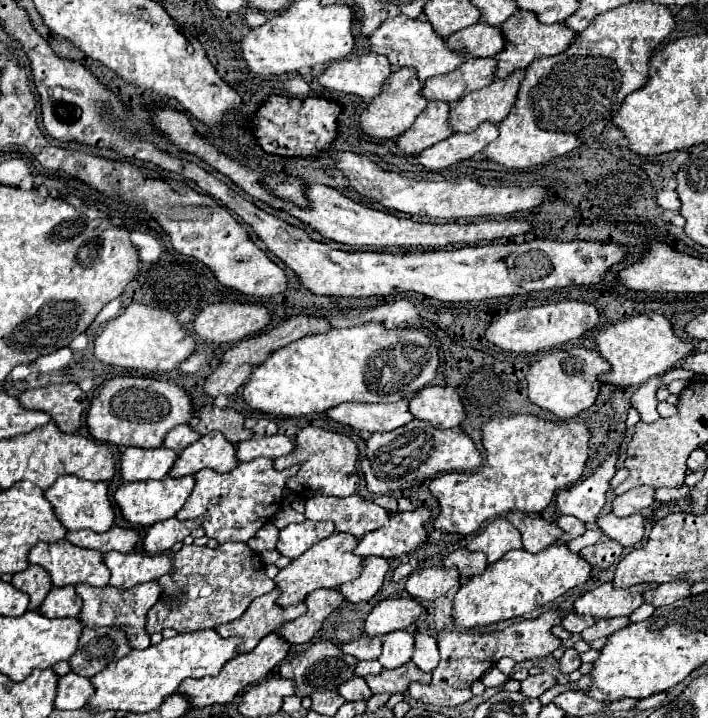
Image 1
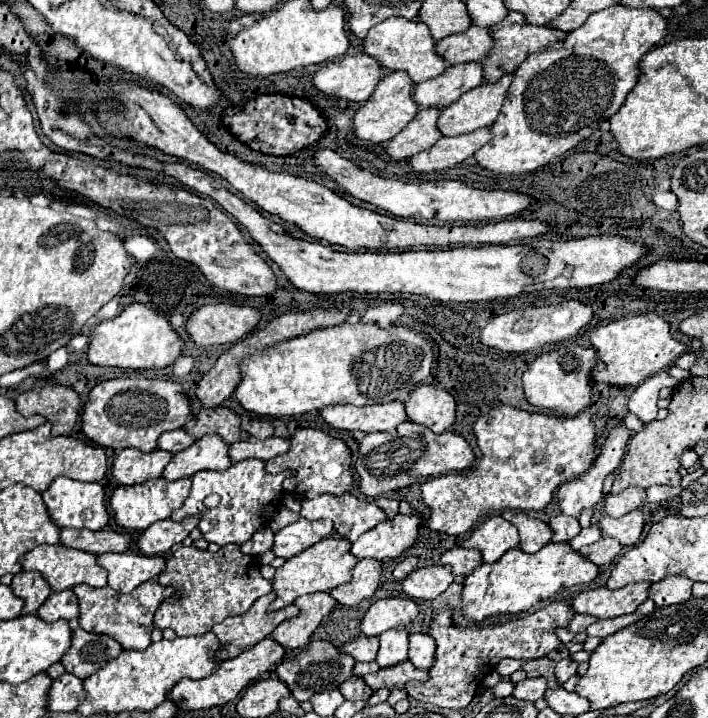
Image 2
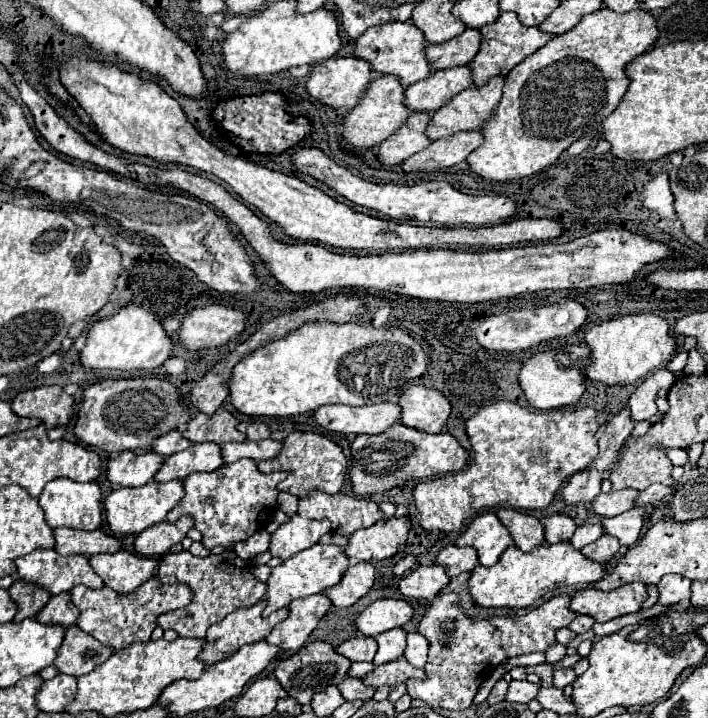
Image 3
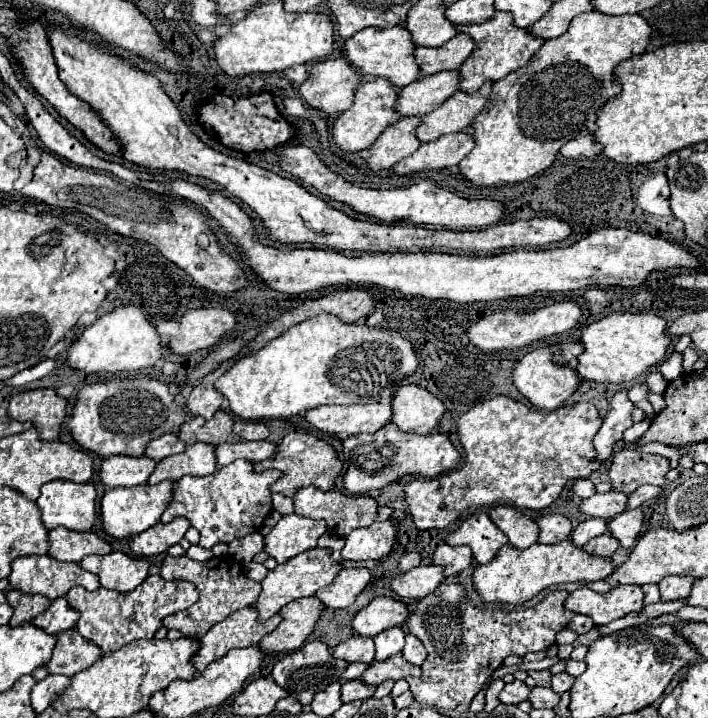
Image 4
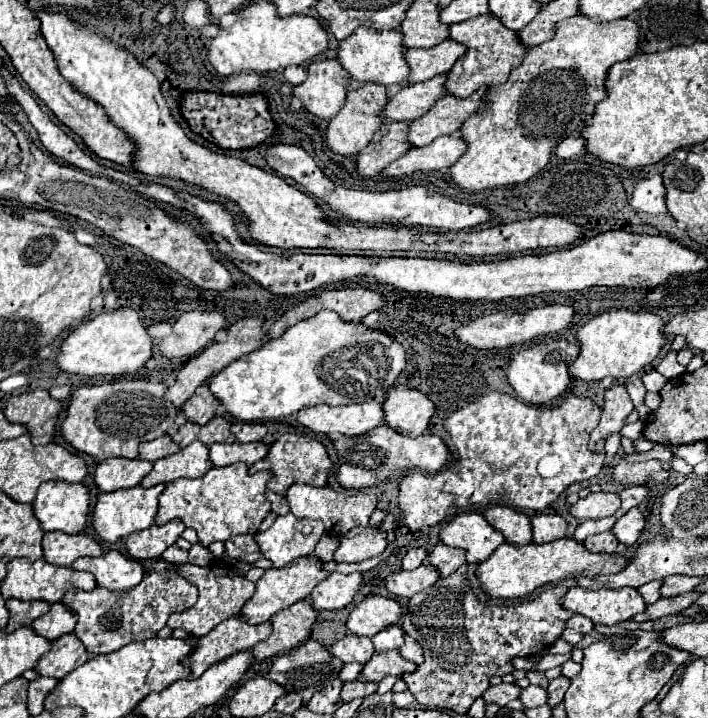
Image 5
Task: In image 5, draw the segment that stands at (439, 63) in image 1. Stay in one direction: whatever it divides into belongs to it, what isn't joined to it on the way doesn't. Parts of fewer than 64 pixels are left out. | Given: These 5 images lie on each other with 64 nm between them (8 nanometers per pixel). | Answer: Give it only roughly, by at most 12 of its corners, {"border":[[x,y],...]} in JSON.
{"border":[[360,26],[338,44],[356,82],[404,84],[402,34]]}

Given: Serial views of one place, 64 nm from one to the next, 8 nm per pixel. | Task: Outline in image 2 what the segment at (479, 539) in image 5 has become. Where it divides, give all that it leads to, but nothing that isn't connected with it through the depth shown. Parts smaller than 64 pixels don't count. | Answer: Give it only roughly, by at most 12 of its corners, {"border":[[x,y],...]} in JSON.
{"border":[[494,514],[478,524],[462,546],[496,562],[518,546],[518,530]]}

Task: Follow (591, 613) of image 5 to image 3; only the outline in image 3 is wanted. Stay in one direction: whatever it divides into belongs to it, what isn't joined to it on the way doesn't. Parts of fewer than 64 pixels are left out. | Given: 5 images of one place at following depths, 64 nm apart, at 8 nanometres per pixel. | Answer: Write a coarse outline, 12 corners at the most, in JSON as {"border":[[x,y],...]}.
{"border":[[642,582],[610,592],[584,588],[568,608],[608,622],[640,610],[648,594]]}

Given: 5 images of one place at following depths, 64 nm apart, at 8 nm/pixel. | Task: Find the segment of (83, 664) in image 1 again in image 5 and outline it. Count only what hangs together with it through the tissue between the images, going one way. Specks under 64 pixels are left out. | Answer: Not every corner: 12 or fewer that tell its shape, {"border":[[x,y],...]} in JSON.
{"border":[[74,634],[52,642],[36,662],[40,676],[64,678],[90,654]]}

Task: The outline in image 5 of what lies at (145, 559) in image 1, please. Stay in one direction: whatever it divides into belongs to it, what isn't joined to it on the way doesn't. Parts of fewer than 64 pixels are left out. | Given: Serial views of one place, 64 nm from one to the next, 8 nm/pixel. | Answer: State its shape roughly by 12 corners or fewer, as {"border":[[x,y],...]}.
{"border":[[118,550],[74,560],[108,590],[128,590],[144,576],[138,560]]}

